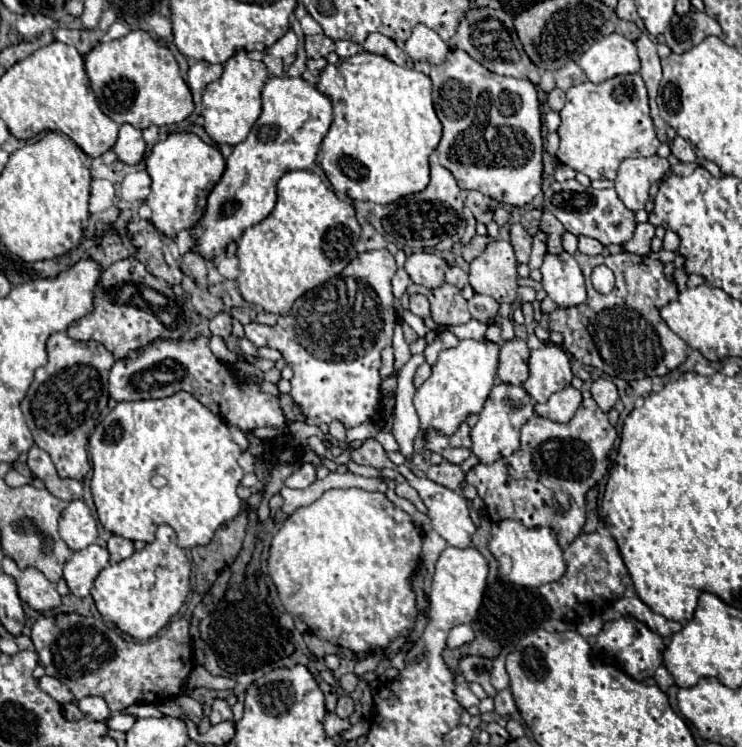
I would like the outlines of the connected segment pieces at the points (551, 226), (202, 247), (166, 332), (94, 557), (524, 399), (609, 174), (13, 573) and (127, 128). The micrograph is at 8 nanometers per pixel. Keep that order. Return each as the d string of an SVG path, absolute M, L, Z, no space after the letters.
M543 210L543 218L541 218L541 226L539 226L543 232L547 232L547 252L551 254L559 254L563 252L563 246L561 246L561 236L565 232L563 224L547 210Z
M271 76L261 90L261 98L261 116L253 124L249 136L233 146L221 180L207 196L207 208L199 224L191 228L191 234L195 236L191 250L207 260L223 254L229 242L239 240L249 226L271 214L279 178L289 170L303 170L315 162L319 144L333 120L331 100L323 96L315 84L309 84L303 78Z
M129 256L103 270L93 312L73 322L67 334L73 340L97 340L119 360L155 338L181 338L191 324L191 312L191 302L185 296L177 296L165 280L151 276L145 264Z
M91 544L79 552L73 552L73 556L63 566L63 578L69 586L69 592L73 596L89 596L95 576L107 564L109 552L99 544Z
M497 384L491 388L491 394L485 400L485 406L479 414L479 422L471 428L471 450L483 464L493 464L499 458L511 456L519 448L521 426L533 416L531 396L523 386Z
M639 74L613 76L601 84L581 82L567 90L567 100L561 114L561 126L557 130L561 138L561 146L557 150L557 158L561 164L573 168L575 172L583 172L591 180L615 180L617 166L621 160L629 156L653 156L659 148L659 140L655 136L653 120L649 116L647 106L647 90L643 78Z
M3 558L1 570L15 580L19 598L25 604L29 604L31 608L45 612L45 610L59 606L61 596L57 594L55 584L49 582L37 568L29 566L29 568L21 570L21 568L17 568L17 564L11 558Z
M123 124L119 128L119 136L113 150L121 162L139 164L145 154L145 140L141 136L141 130L133 128L131 124Z

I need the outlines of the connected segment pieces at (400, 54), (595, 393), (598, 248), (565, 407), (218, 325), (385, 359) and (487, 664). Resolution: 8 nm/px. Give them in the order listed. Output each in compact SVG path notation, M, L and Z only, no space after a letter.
M379 32L369 34L367 40L363 42L363 48L365 48L367 52L387 56L389 60L393 60L393 62L399 64L399 66L403 66L405 60L407 60L407 54L405 54L405 52L403 52L403 50L401 50L393 40L391 40L391 38L387 38L387 36L379 34Z
M599 378L593 382L591 386L591 396L593 400L597 402L597 406L603 410L603 412L609 412L615 404L615 400L619 398L617 396L617 386L611 382L611 380L605 380L605 378Z
M579 236L579 250L581 250L583 254L595 256L595 254L601 254L601 252L603 252L603 244L599 244L599 240L595 240L595 238Z
M567 386L555 392L545 404L535 404L535 412L553 422L567 422L577 412L581 404L581 392L573 386Z
M227 312L215 314L209 322L209 328L211 328L211 334L217 334L221 338L231 336L231 316Z
M387 346L387 348L381 352L381 376L387 378L391 372L393 372L393 348Z
M465 656L459 662L459 672L467 678L467 682L477 682L485 688L489 696L495 696L495 688L489 682L491 670L493 670L493 660L483 658L483 656Z

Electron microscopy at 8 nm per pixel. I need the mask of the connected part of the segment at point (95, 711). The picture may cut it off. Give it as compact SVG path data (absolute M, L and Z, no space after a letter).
M85 696L83 700L77 702L77 706L83 712L85 720L101 722L101 720L105 720L109 716L109 708L107 708L105 700L99 698L99 696Z

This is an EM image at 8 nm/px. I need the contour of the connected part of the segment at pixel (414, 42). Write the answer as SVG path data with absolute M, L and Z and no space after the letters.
M417 24L413 28L411 38L405 42L405 52L409 58L417 62L429 62L429 64L443 64L449 46L439 38L437 32L427 28L425 24Z

